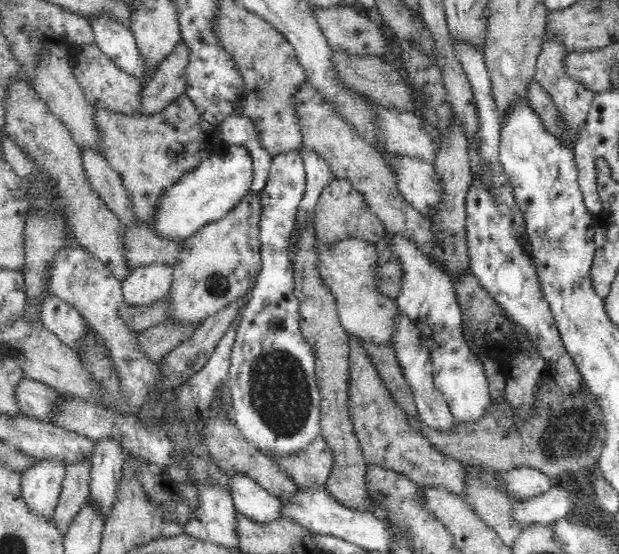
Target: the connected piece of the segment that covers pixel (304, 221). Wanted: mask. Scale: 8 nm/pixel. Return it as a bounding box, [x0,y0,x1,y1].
[289,146,336,264]

